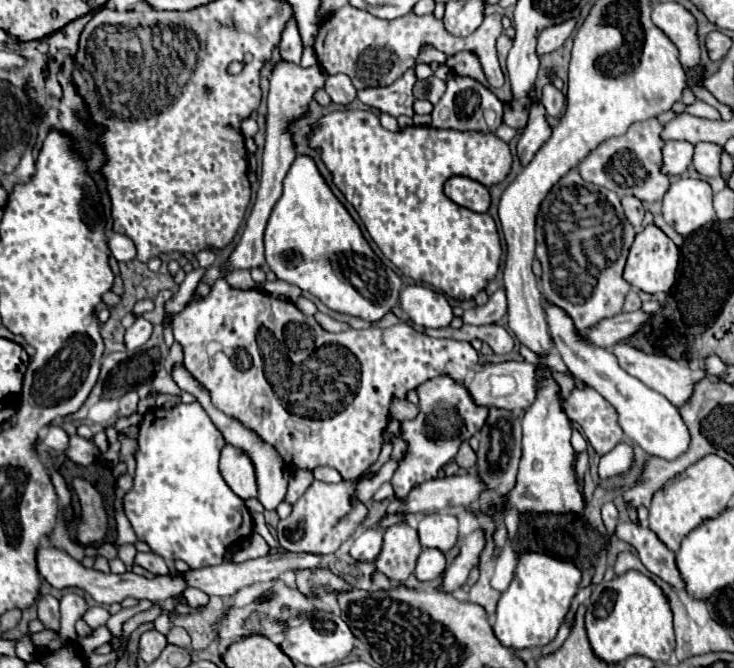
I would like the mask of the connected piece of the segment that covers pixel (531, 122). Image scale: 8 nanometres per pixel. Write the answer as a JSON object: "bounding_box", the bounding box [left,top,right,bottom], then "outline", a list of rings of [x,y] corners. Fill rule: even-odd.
{"bounding_box":[518,102,552,166],"outline":[[[534,102],[530,108],[528,124],[518,140],[518,156],[522,160],[522,166],[526,166],[534,158],[534,154],[550,138],[550,134],[552,134],[552,128],[546,120],[546,110],[540,102]]]}

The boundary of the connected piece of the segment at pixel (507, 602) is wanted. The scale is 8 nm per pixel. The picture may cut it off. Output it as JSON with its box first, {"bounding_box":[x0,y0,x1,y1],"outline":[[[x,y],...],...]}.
{"bounding_box":[492,552,582,650],"outline":[[[536,552],[522,554],[516,568],[516,580],[498,600],[492,626],[494,636],[500,640],[500,644],[512,650],[546,646],[554,640],[558,628],[564,624],[564,618],[572,606],[572,598],[580,590],[580,582],[582,572],[570,562]]]}

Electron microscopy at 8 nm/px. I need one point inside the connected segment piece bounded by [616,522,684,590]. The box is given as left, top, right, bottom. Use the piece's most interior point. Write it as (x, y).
(655, 556)

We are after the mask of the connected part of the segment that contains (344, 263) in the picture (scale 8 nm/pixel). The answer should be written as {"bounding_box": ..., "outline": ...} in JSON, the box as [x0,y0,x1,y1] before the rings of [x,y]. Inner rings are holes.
{"bounding_box":[264,156,400,322],"outline":[[[298,156],[290,166],[284,178],[282,198],[270,214],[264,244],[266,262],[278,280],[314,294],[334,312],[378,322],[392,308],[400,306],[400,276],[386,276],[380,258],[362,236],[358,224],[330,192],[314,160],[308,156]]]}

